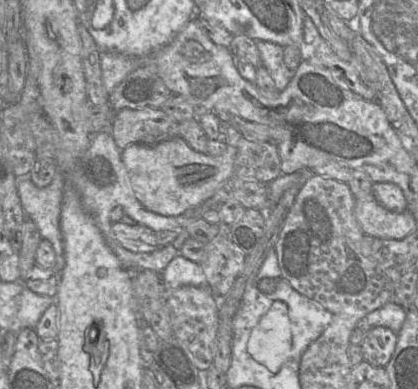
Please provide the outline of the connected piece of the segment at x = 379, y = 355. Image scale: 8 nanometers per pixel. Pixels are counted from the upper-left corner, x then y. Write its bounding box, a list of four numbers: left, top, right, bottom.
[361,327,397,367]

